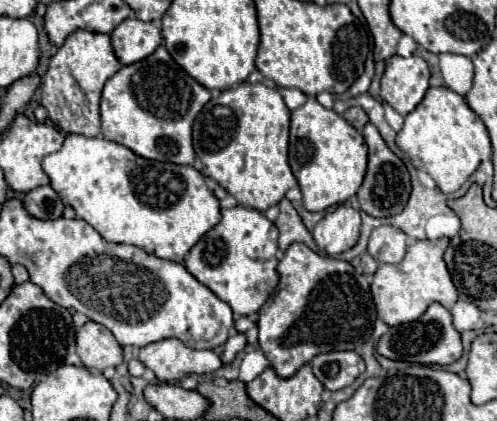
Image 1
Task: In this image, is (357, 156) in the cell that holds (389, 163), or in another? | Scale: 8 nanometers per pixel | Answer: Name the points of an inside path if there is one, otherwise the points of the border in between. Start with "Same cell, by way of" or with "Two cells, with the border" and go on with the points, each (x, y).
Two cells, with the border (356, 196), (368, 168), (368, 146), (362, 133)

